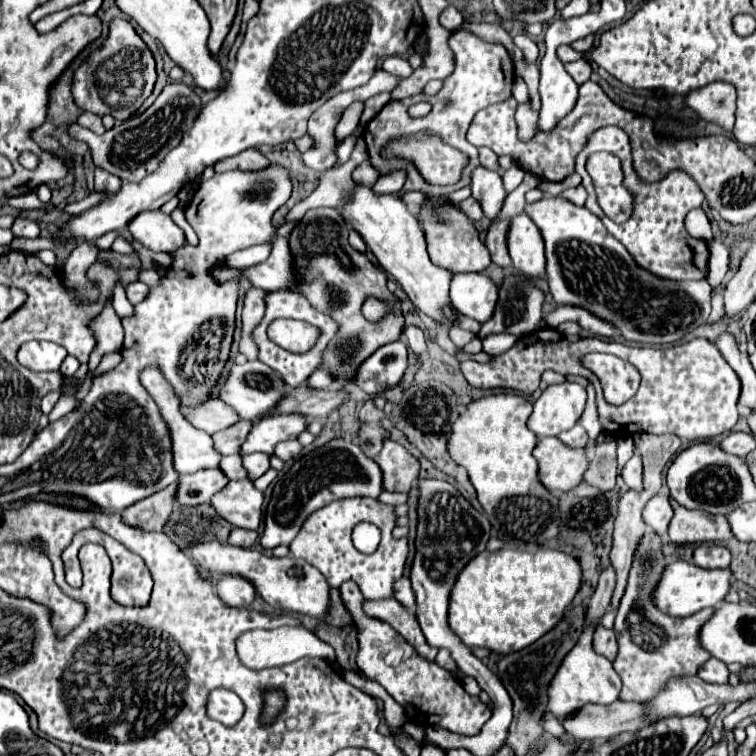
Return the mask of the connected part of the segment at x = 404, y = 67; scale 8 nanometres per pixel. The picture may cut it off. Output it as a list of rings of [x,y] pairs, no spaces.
[[[390,56],[390,58],[384,60],[382,68],[388,70],[388,72],[392,72],[392,74],[396,74],[396,76],[404,76],[404,78],[412,74],[412,68],[410,68],[410,64],[408,64],[406,58],[394,58],[394,56]]]

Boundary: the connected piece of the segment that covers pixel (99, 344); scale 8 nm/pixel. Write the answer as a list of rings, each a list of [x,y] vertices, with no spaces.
[[[112,299],[108,300],[102,312],[92,320],[90,330],[94,332],[96,338],[96,346],[88,360],[88,372],[93,372],[104,354],[118,352],[124,342],[124,328],[118,314],[114,312]]]

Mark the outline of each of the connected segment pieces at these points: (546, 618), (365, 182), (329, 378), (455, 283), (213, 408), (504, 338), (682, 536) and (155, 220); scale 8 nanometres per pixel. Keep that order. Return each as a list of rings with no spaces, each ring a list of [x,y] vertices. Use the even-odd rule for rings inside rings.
[[[524,544],[502,548],[498,552],[484,550],[460,572],[454,584],[448,610],[450,628],[470,648],[482,646],[496,654],[512,654],[524,650],[526,646],[542,638],[546,632],[550,632],[564,618],[564,610],[574,600],[576,592],[580,590],[580,584],[582,584],[582,568],[578,560],[558,549],[533,547],[532,550],[528,550],[528,544]]]
[[[364,162],[352,172],[352,180],[362,182],[362,186],[372,186],[378,180],[378,172],[370,166],[370,162]]]
[[[316,370],[316,372],[310,376],[310,380],[308,380],[308,384],[318,390],[332,386],[335,383],[341,385],[340,381],[324,370]]]
[[[454,274],[450,284],[452,304],[468,318],[488,322],[498,302],[498,286],[486,274]]]
[[[220,398],[208,400],[198,410],[184,408],[182,414],[192,426],[196,426],[208,434],[216,434],[218,430],[224,430],[240,420],[238,414],[234,414],[234,408],[226,406],[226,402],[222,402]]]
[[[492,334],[482,342],[482,346],[484,346],[484,352],[498,356],[498,354],[510,350],[516,340],[518,340],[518,336],[512,336],[512,334]]]
[[[672,500],[674,518],[668,528],[668,536],[676,544],[692,544],[692,542],[714,542],[714,540],[730,540],[734,534],[730,530],[726,516],[712,516],[698,510],[688,510]]]
[[[144,210],[128,224],[128,230],[136,242],[152,252],[172,252],[186,242],[184,232],[162,210]]]

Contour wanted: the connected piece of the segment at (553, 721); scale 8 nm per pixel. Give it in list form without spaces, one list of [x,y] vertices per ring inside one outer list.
[[[550,712],[546,714],[546,718],[544,718],[542,726],[544,726],[544,730],[546,730],[546,732],[550,732],[552,736],[566,736],[566,730],[564,730],[562,722],[560,722],[556,716],[552,716]]]

